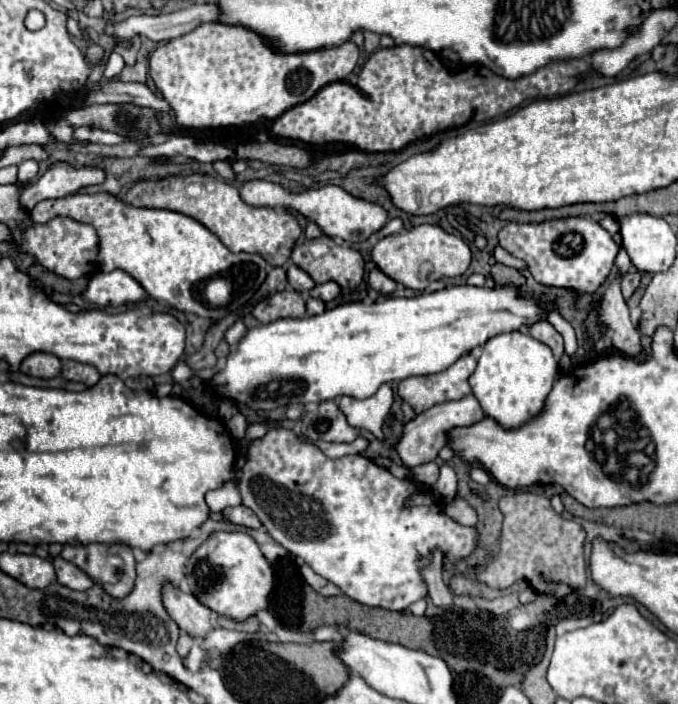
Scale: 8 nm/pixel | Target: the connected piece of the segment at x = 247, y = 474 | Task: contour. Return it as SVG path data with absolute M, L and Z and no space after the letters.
M269 429L263 439L253 441L247 455L249 459L239 479L243 505L255 511L267 533L291 555L301 557L315 573L367 607L405 611L411 603L429 595L421 571L431 565L433 551L443 553L445 571L455 571L455 565L477 549L479 533L475 527L465 527L451 519L437 499L433 505L407 505L409 497L421 493L419 485L413 479L393 477L363 455L329 459L317 447L299 441L291 429Z

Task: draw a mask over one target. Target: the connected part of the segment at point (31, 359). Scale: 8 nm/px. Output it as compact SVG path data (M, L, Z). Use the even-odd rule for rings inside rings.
M33 353L21 363L21 371L31 377L51 379L61 373L61 359L51 353Z

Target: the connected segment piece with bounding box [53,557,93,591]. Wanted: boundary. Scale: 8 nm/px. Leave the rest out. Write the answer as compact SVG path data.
M55 557L53 559L53 565L55 565L55 571L57 571L57 581L73 591L87 591L93 581L79 569L75 567L73 563L61 559L61 557Z

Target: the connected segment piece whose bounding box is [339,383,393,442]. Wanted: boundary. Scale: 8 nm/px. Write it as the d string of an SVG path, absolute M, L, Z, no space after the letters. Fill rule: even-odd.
M385 383L379 387L379 391L367 399L355 399L355 397L341 397L341 411L345 413L347 421L355 429L369 429L379 441L383 442L383 421L389 415L393 405L393 391Z

